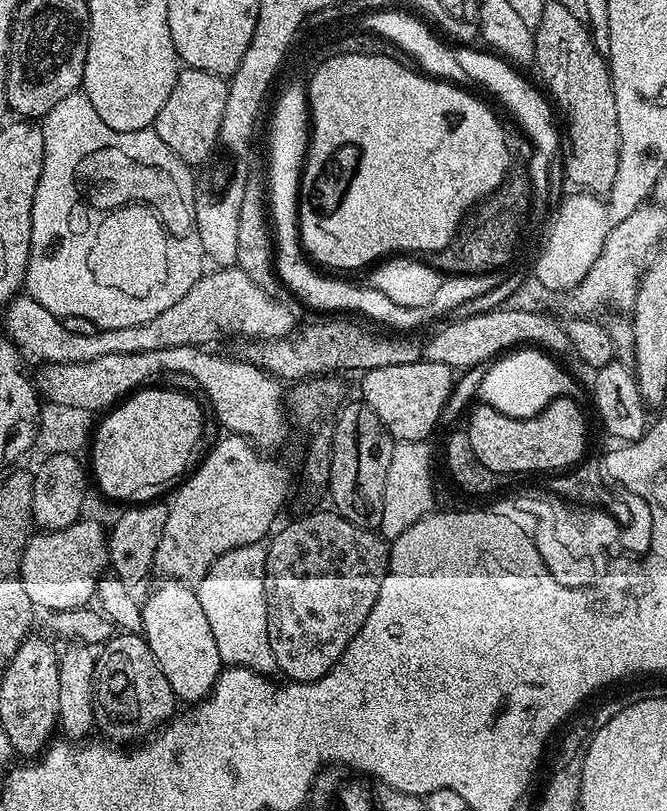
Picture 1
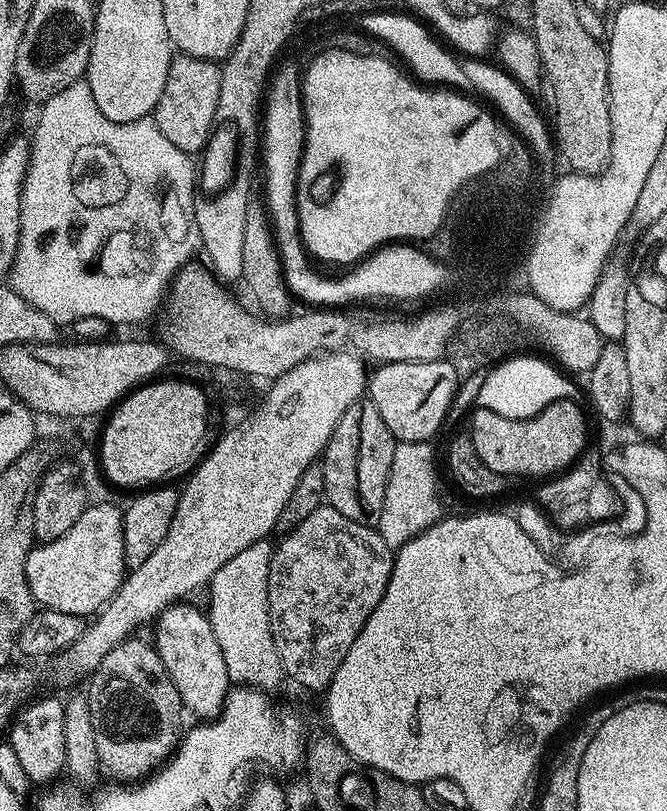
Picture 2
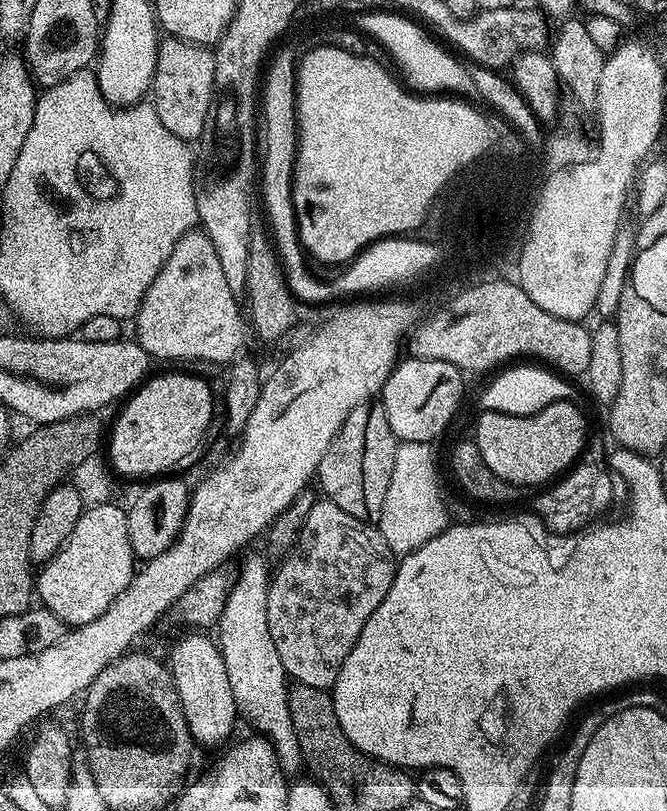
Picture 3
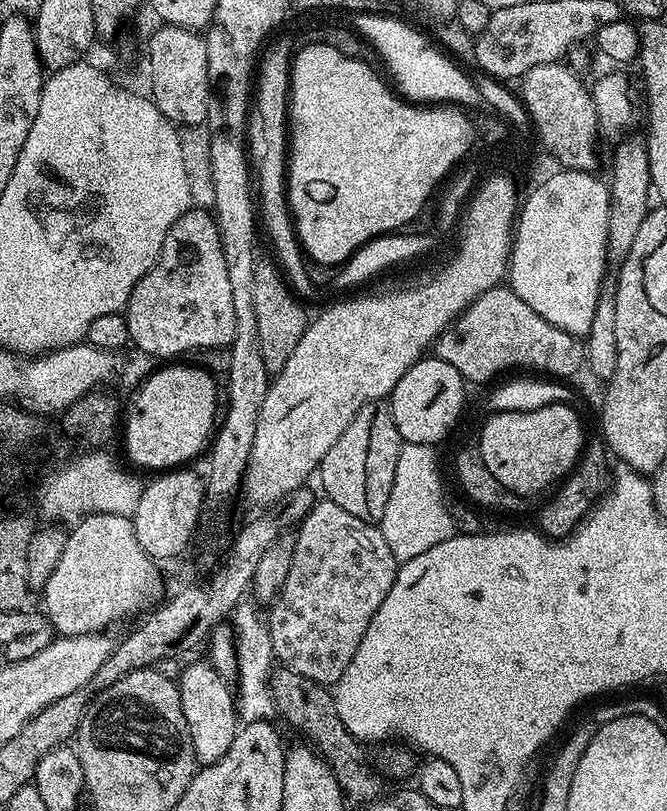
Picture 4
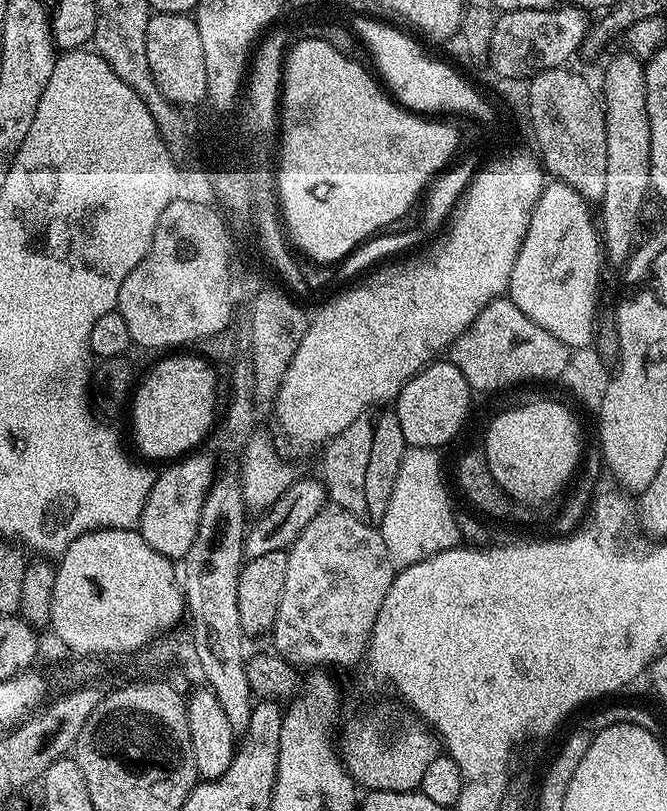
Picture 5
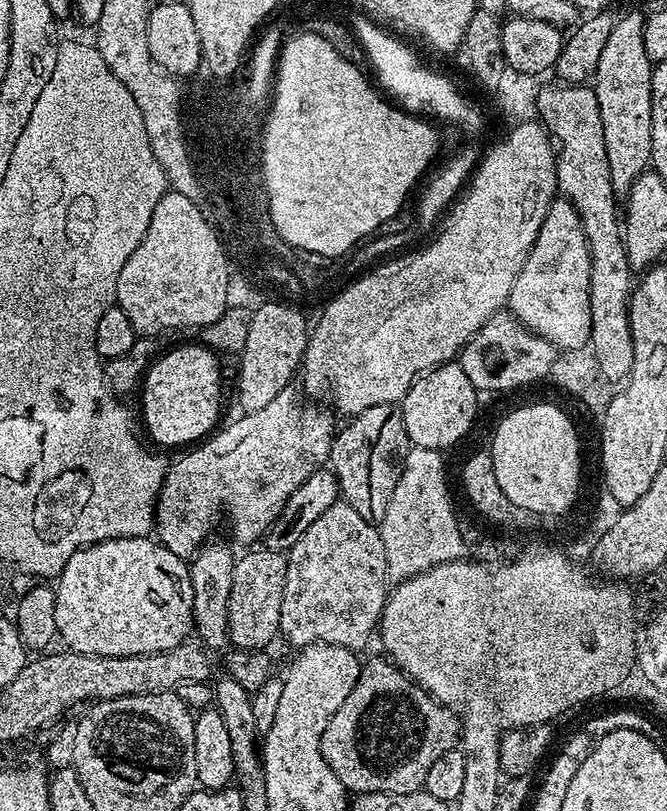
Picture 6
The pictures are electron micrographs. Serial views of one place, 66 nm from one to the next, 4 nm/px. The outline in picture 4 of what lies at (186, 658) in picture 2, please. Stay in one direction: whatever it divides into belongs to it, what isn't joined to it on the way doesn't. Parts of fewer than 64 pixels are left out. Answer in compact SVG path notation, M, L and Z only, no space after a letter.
M207 662L188 665L185 663L178 683L182 714L186 714L186 726L190 730L190 742L194 746L197 765L218 762L226 754L226 750L230 750L230 742L234 742L234 734L238 727L236 697L229 683Z

